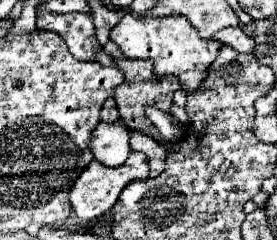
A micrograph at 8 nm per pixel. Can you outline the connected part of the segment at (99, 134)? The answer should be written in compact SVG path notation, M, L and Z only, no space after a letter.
M100 122L94 128L88 146L96 160L108 166L118 166L126 162L126 158L130 156L128 138L130 138L128 128L122 122L114 122L114 124Z

